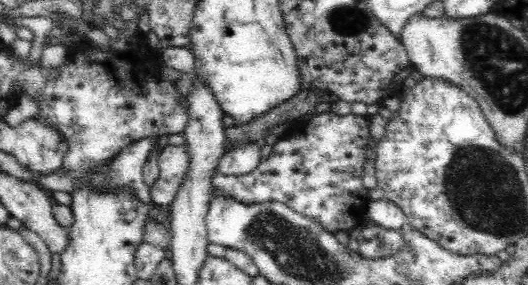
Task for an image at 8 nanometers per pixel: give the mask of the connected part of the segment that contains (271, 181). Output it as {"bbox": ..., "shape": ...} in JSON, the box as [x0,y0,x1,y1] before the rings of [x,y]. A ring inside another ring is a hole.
{"bbox":[211,111,371,235],"shape":[[[327,111],[308,122],[297,121],[286,136],[282,136],[272,145],[270,156],[262,159],[252,172],[240,176],[224,176],[216,172],[211,180],[212,198],[224,195],[244,205],[283,203],[298,214],[320,223],[328,232],[337,235],[343,230],[348,234],[352,229],[367,222],[367,206],[370,200],[362,182],[363,166],[367,160],[365,148],[371,136],[369,130],[371,124],[368,124],[370,120],[367,118],[368,115],[338,116]]]}

